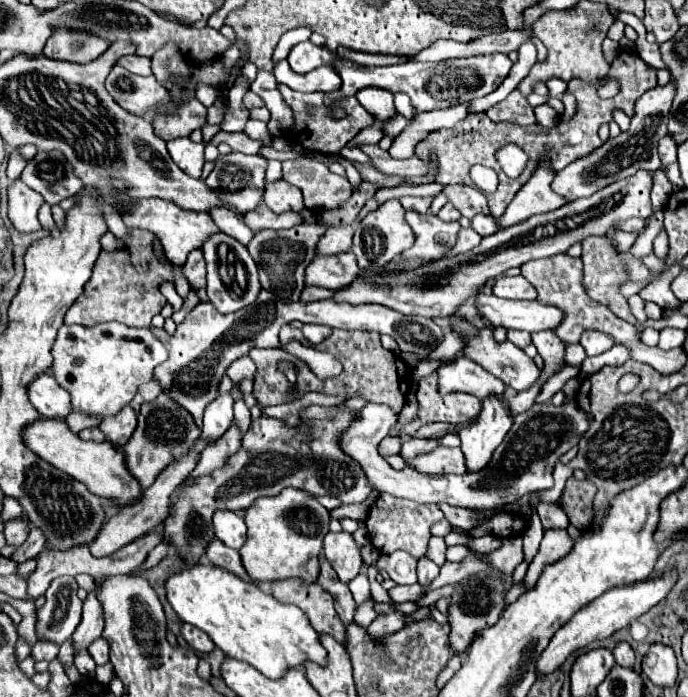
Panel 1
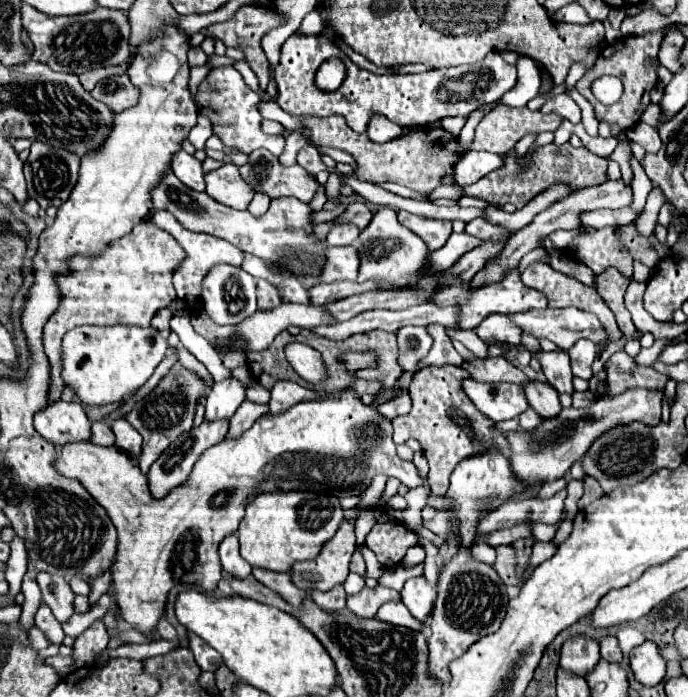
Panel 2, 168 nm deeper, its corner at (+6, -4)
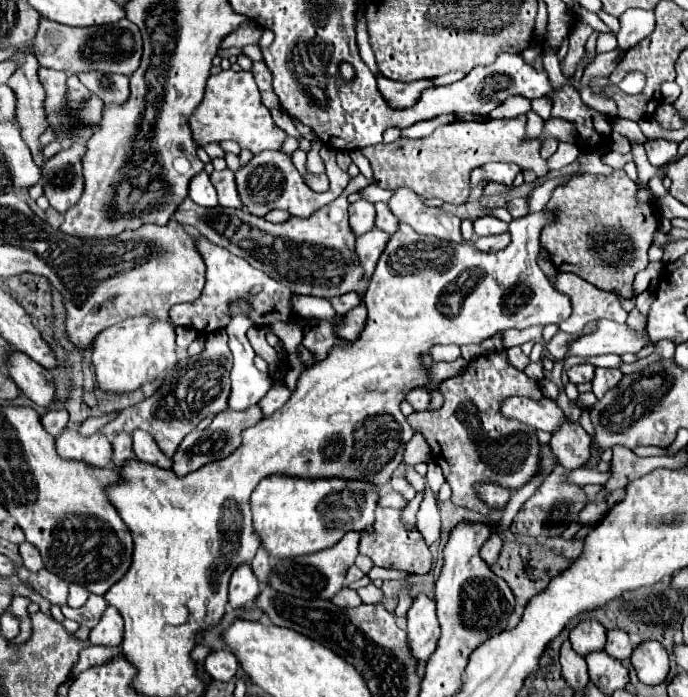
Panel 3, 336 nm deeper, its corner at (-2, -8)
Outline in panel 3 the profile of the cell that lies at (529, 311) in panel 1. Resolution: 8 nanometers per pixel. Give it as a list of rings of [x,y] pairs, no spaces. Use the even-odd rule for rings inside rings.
[[[598,321],[598,329],[590,335],[580,337],[576,343],[570,345],[568,355],[592,357],[592,355],[606,355],[606,353],[638,353],[650,343],[648,335],[642,331],[634,331],[628,325],[612,323],[612,321]]]

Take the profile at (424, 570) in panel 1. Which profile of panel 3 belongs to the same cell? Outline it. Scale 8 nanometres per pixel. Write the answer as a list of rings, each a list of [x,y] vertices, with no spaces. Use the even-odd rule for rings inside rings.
[[[420,593],[414,599],[406,619],[408,619],[408,627],[406,627],[408,649],[416,659],[416,663],[426,663],[428,657],[436,651],[436,643],[440,637],[434,599]]]

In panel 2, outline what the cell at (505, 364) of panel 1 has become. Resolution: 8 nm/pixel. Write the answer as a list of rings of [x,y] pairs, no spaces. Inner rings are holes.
[[[528,379],[524,385],[524,395],[528,399],[528,403],[536,409],[536,413],[540,417],[554,417],[556,413],[560,413],[560,403],[558,403],[558,393],[554,387],[550,387],[544,381],[536,381],[536,379]]]

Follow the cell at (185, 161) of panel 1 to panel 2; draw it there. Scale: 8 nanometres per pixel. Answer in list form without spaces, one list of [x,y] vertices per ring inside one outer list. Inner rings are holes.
[[[182,149],[174,153],[172,157],[174,175],[194,191],[204,191],[204,173],[200,169],[202,169],[202,163],[194,155],[188,155]]]

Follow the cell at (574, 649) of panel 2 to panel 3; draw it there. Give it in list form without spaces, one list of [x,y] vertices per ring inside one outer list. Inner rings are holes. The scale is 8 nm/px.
[[[584,619],[570,631],[570,641],[576,653],[588,655],[592,651],[604,649],[606,643],[606,629],[596,619]]]

